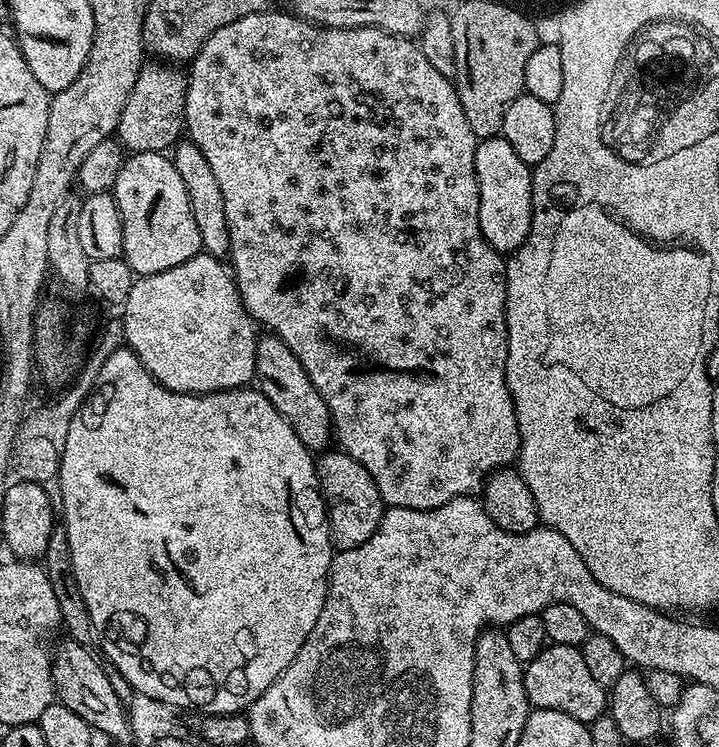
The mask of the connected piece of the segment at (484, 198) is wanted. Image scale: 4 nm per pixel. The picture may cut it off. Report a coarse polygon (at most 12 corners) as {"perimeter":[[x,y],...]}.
{"perimeter":[[501,135],[477,143],[478,222],[495,252],[530,234],[532,168]]}

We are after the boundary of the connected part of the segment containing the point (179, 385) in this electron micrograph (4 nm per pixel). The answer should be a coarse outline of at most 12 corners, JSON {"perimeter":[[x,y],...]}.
{"perimeter":[[200,251],[133,279],[125,345],[162,386],[256,378],[258,328]]}

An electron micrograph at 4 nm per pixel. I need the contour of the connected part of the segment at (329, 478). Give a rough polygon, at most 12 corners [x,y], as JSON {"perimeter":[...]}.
{"perimeter":[[316,460],[333,549],[362,546],[386,505],[362,462]]}

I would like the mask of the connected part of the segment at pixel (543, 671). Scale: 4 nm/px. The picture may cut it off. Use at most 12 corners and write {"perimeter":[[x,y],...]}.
{"perimeter":[[549,643],[524,664],[533,709],[592,724],[610,696],[580,648]]}

